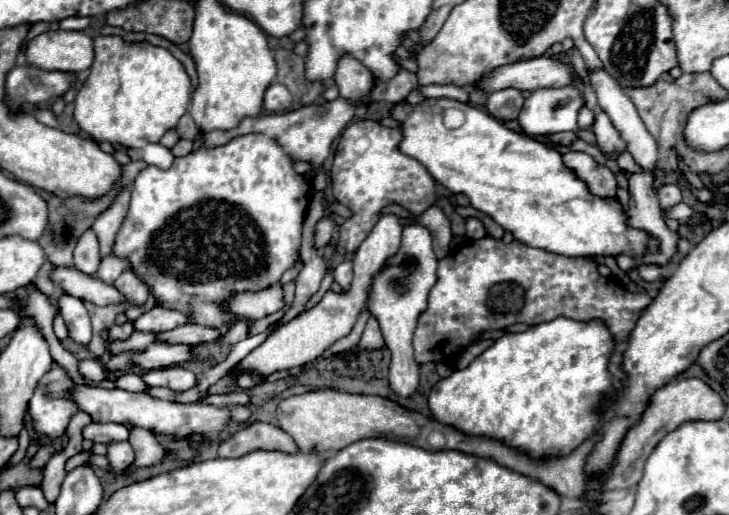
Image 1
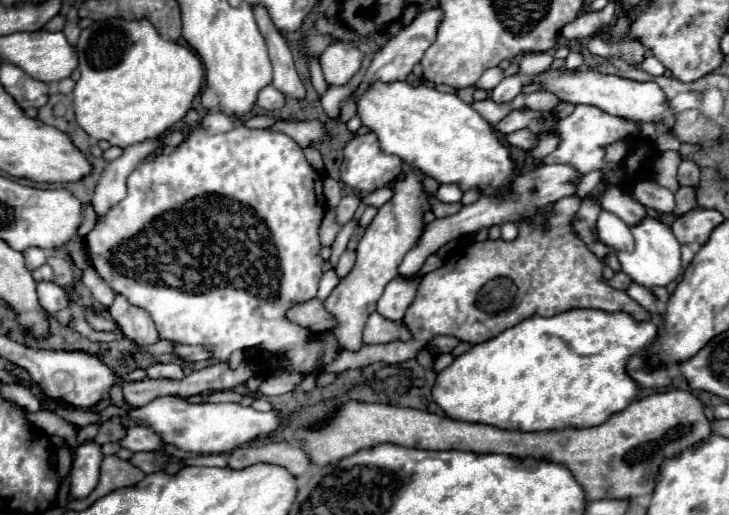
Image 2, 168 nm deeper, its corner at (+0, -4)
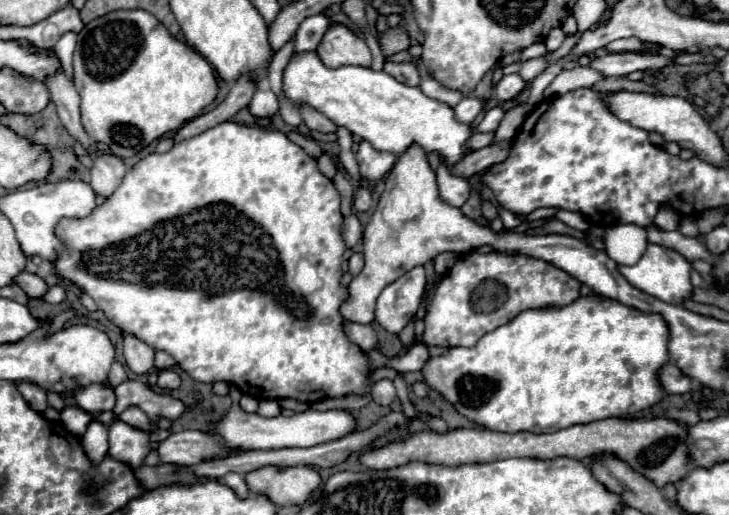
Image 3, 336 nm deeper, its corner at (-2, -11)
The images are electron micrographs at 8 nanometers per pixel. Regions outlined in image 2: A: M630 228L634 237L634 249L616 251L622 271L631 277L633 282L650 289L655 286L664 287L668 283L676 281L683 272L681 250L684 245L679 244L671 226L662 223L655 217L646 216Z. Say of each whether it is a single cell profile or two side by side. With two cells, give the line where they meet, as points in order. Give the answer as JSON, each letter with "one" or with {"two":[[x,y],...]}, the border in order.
{"A":"one"}

